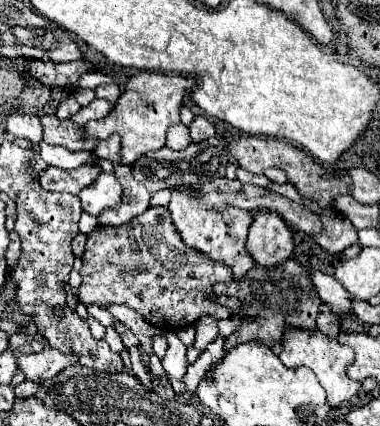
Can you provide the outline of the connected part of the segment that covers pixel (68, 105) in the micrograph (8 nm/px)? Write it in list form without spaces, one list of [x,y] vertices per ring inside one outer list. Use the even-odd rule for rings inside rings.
[[[68,96],[68,98],[64,98],[62,102],[60,102],[60,106],[58,106],[58,110],[56,110],[56,116],[60,118],[60,120],[66,120],[66,118],[70,118],[72,114],[76,114],[80,110],[80,104],[72,98],[72,96]]]

